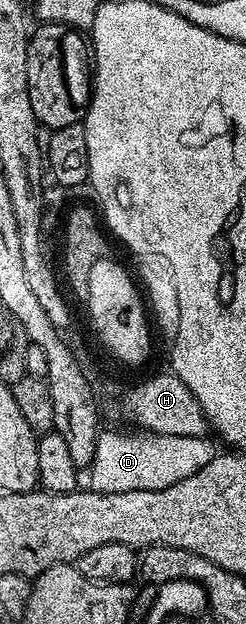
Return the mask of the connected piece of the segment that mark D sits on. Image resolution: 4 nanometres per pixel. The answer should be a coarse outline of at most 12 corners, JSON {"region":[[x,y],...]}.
{"region":[[99,431],[89,491],[164,490],[204,470],[210,438]]}

